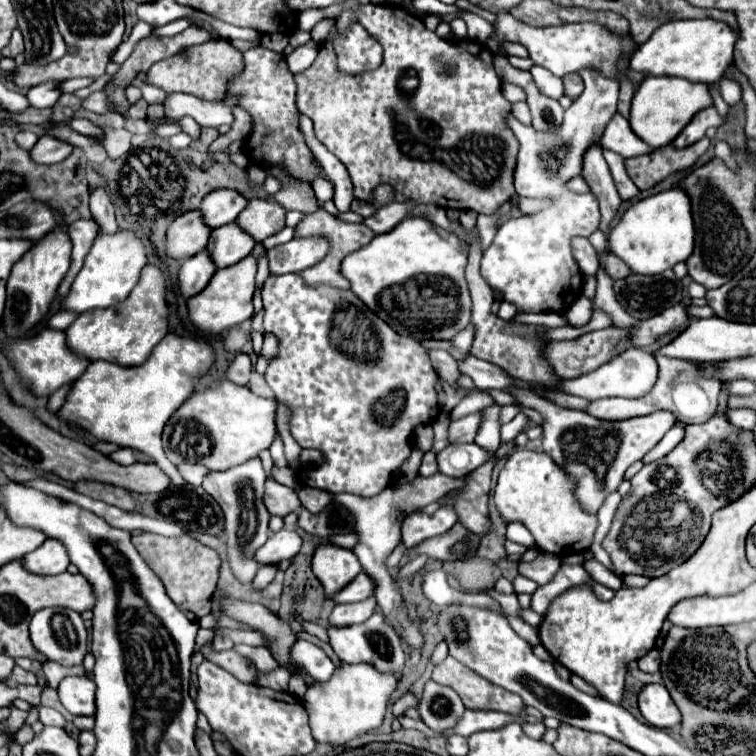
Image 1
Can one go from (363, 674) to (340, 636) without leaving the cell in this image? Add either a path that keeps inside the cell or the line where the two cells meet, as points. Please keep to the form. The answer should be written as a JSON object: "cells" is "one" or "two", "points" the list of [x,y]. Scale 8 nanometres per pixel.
{"cells":"two","points":[[341,662],[351,665],[368,663],[381,673],[391,674],[398,682]]}

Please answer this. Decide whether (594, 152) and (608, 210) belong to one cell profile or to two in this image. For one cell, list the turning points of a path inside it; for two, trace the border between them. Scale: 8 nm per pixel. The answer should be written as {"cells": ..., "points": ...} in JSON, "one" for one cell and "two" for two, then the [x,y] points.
{"cells":"one","points":[[604,191],[606,208]]}

